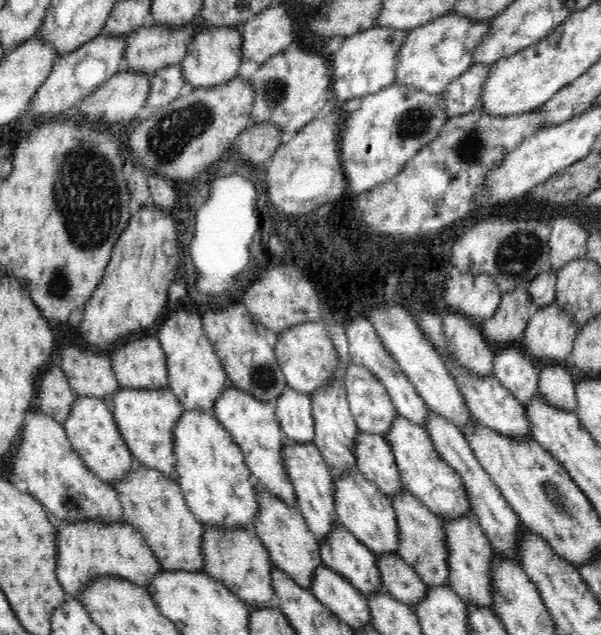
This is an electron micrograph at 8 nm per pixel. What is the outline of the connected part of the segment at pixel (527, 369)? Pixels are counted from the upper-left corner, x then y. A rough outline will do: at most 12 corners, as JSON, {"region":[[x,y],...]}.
{"region":[[513,344],[494,348],[495,377],[524,406],[540,364]]}

